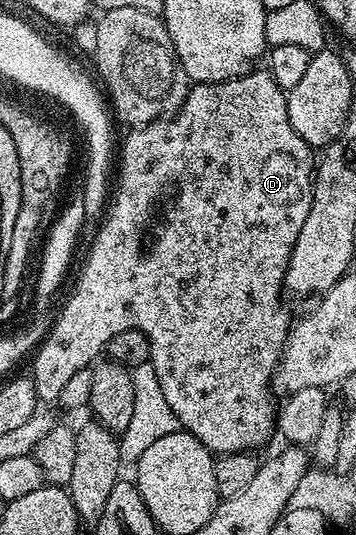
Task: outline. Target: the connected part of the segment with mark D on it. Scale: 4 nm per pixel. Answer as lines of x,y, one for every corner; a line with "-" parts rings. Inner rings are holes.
254,69
249,74
238,79
230,79
223,83
197,83
184,95
178,112
175,110
169,117
163,117
130,129
126,140
121,140
120,154
116,159
116,175
118,171
118,188
112,191
112,198
105,208
104,218
98,224
98,232
94,235
94,244
86,255
86,264
66,299
57,312
53,326
46,333
46,338
37,344
33,352
34,372
32,378
39,400
46,405
57,404
64,384
76,372
99,358
100,339
98,343
98,327
109,329
125,329
134,327
150,338
150,357
159,377
160,387
164,398
178,419
181,430
195,435
205,447
215,456
231,455
241,451
257,452
270,438
276,435
276,405
274,407
275,392
272,390
274,371
278,362
282,360
282,350
286,347
286,340
290,338
292,318
282,304
286,270
292,249
296,245
296,237
300,237
300,229
304,225
308,213
312,209
312,193
314,192
314,168
316,166
315,152
292,129
292,121
288,117
286,104
287,92
270,76
269,70
-
174,195
174,200
166,207
166,216
162,219
162,228
154,239
154,244
147,249
142,242
146,239
146,226
154,215
154,206
161,199

